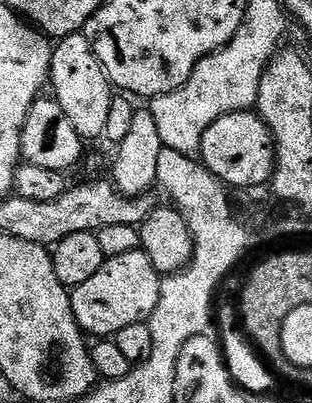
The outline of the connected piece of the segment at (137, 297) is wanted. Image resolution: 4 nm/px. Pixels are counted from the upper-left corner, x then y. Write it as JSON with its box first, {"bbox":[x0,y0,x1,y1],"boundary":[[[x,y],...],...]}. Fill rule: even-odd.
{"bbox":[72,250,162,337],"boundary":[[[143,250],[106,259],[95,277],[72,288],[73,312],[78,325],[86,336],[112,337],[126,325],[146,322],[155,313],[155,305],[159,305],[162,278],[155,265],[151,265],[151,257]]]}

